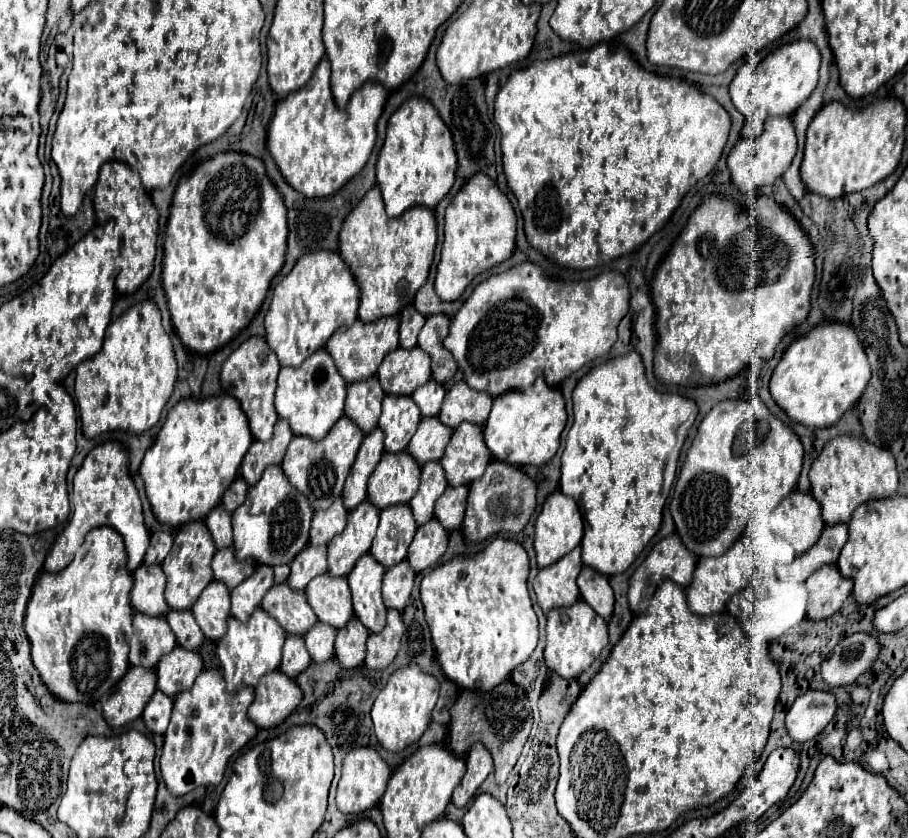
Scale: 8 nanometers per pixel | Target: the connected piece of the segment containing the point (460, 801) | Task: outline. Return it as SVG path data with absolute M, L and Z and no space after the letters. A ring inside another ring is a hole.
M473 745L465 757L467 771L459 783L459 787L453 793L453 805L455 807L465 807L475 791L481 787L481 783L487 779L487 775L493 771L493 757L485 745Z

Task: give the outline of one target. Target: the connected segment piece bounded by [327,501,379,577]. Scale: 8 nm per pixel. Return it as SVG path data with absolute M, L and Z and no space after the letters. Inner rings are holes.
M363 501L347 515L345 531L329 543L329 575L349 575L355 561L371 549L375 529L379 523L379 509L371 501Z

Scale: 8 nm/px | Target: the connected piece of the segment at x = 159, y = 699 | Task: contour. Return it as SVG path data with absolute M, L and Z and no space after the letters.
M157 689L151 697L151 701L147 703L145 711L143 711L143 721L145 721L147 729L151 729L153 733L163 735L167 725L169 725L171 707L173 707L173 699Z

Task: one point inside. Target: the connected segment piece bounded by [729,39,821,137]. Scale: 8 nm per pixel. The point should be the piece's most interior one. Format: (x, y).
(787, 76)

